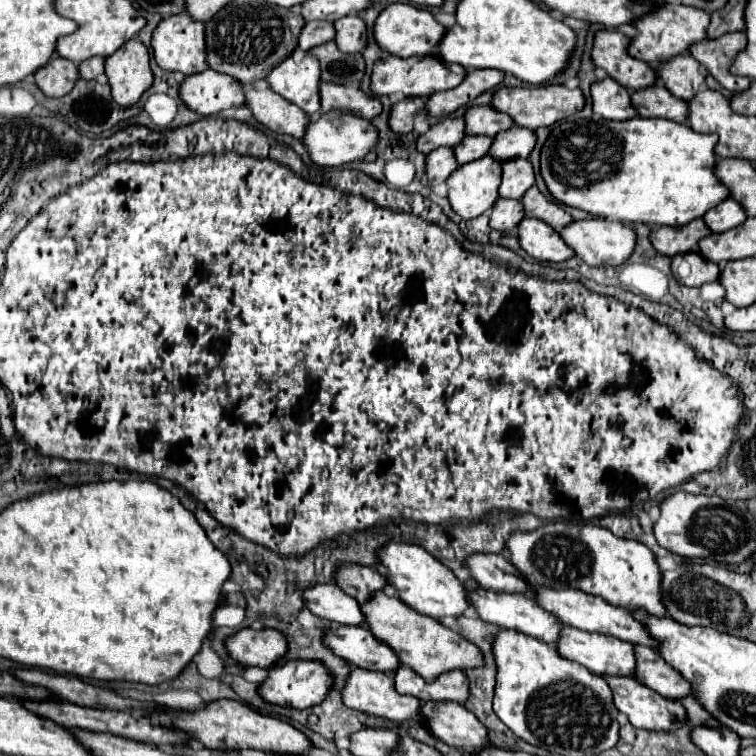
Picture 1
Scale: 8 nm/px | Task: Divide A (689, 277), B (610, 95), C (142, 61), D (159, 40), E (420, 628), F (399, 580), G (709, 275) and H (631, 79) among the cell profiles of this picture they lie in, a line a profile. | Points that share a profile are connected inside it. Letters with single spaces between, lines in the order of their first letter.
A G
B
C
D
E
F
H

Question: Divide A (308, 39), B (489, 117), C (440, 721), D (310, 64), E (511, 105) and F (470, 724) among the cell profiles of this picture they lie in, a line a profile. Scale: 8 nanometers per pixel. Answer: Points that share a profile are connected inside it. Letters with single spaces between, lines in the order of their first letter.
A
B
C F
D
E

